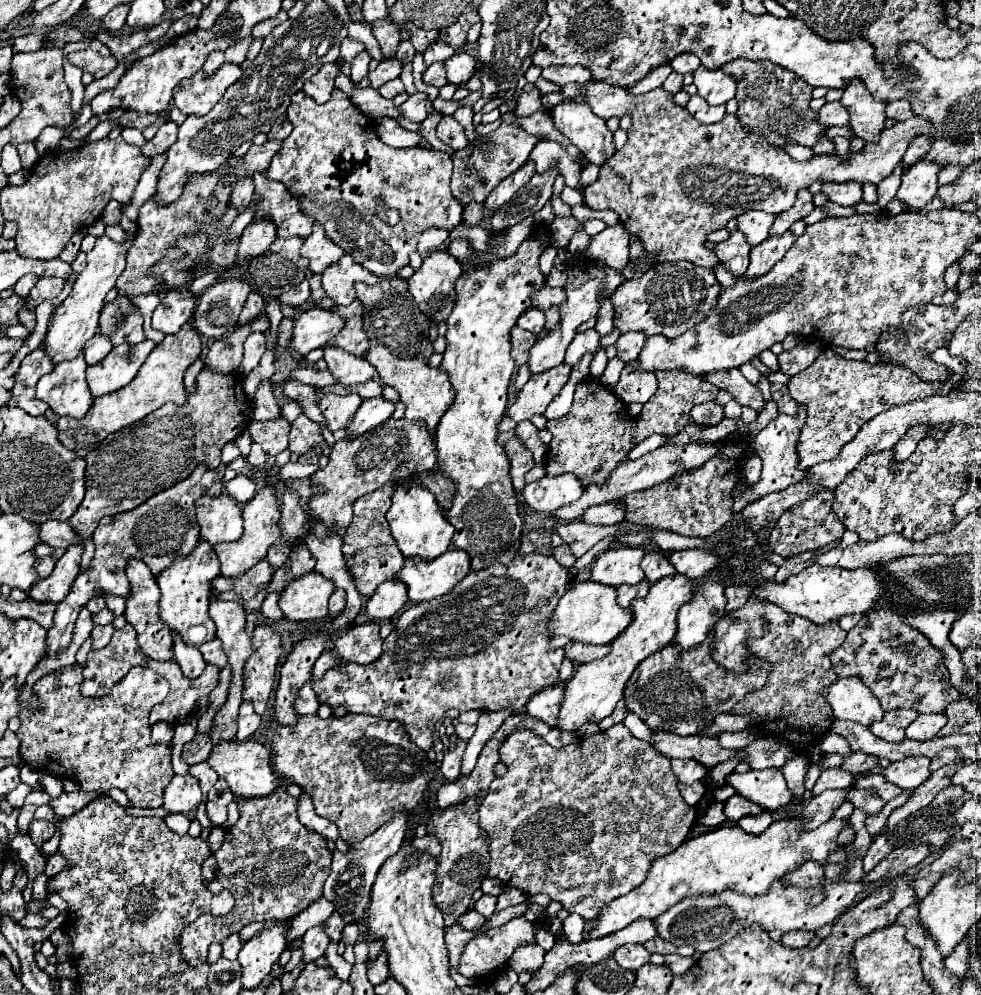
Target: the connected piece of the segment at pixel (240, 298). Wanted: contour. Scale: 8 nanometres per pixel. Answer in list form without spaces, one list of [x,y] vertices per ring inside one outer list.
[[[226,279],[208,287],[200,295],[194,313],[196,329],[206,337],[224,337],[232,333],[250,291],[250,285],[242,279]]]

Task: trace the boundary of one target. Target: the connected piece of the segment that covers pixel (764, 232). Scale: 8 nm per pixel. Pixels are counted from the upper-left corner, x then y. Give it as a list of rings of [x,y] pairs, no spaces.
[[[746,211],[738,217],[738,229],[748,237],[752,245],[758,245],[768,237],[774,219],[774,215],[768,215],[764,211]]]

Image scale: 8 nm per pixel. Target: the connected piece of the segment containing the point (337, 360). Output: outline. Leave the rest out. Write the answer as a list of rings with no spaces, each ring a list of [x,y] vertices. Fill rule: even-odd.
[[[324,347],[324,361],[328,363],[328,369],[334,375],[336,383],[342,387],[366,383],[376,377],[376,369],[366,359],[346,353],[344,349]]]

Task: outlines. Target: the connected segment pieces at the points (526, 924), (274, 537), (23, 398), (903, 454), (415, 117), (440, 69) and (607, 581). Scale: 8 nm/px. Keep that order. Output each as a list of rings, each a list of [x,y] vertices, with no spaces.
[[[516,917],[502,927],[494,927],[484,935],[474,937],[458,961],[458,973],[468,979],[482,979],[488,973],[506,965],[516,945],[534,941],[536,925],[524,917]]]
[[[264,483],[260,487],[260,491],[248,503],[244,503],[242,517],[244,517],[244,535],[234,543],[216,545],[216,555],[220,559],[220,573],[224,577],[238,577],[246,569],[254,567],[258,561],[262,561],[266,557],[268,547],[280,539],[280,527],[278,527],[280,503],[278,503],[278,495],[276,495],[276,487],[270,483]]]
[[[16,383],[10,389],[10,401],[8,401],[8,405],[20,407],[20,409],[24,409],[30,415],[44,415],[48,411],[48,405],[44,405],[40,399],[36,399],[34,389],[30,389],[26,385],[20,385],[20,383]]]
[[[916,425],[916,427],[908,429],[906,435],[900,437],[898,443],[892,447],[892,451],[894,451],[894,461],[904,461],[904,459],[908,459],[908,457],[914,453],[918,441],[926,435],[928,429],[930,429],[930,427],[924,427],[924,425]]]
[[[418,91],[418,93],[410,95],[406,103],[400,105],[400,111],[402,111],[410,121],[424,121],[424,119],[426,119],[426,101],[428,101],[428,95]]]
[[[432,63],[430,67],[426,67],[426,71],[422,73],[422,81],[434,87],[442,87],[446,85],[446,77],[444,77],[444,65],[442,63]]]
[[[618,547],[608,549],[600,553],[590,569],[590,579],[604,583],[604,585],[636,585],[640,579],[644,579],[644,573],[640,569],[640,561],[644,557],[644,551],[638,547]]]

